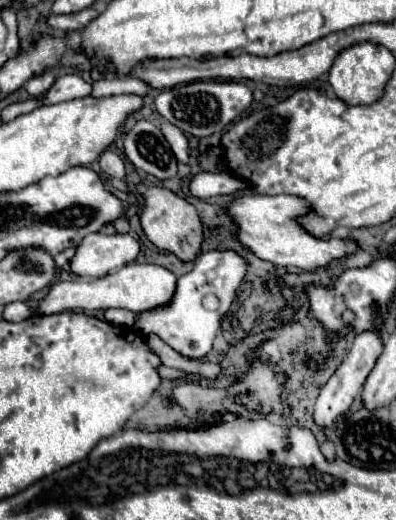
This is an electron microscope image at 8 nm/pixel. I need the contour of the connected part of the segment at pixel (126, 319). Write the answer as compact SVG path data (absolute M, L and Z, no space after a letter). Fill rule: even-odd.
M117 308L117 310L107 310L105 312L105 318L115 324L115 326L123 326L123 328L131 328L135 324L135 314L131 314L129 310L123 310L123 308Z

